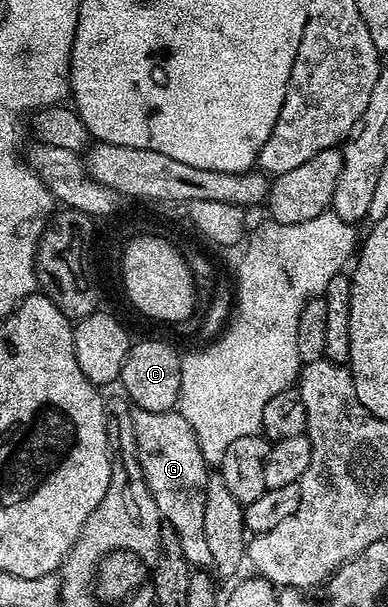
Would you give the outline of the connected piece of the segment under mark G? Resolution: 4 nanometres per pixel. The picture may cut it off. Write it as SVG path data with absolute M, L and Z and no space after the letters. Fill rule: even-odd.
M133 409L130 414L130 433L136 442L136 458L140 461L144 479L154 496L154 504L158 504L160 517L172 525L174 532L178 532L178 544L182 544L182 556L186 556L189 567L211 567L210 548L206 544L204 534L206 484L210 477L210 467L208 461L202 456L202 448L198 448L194 428L190 428L190 424L186 424L186 420L176 410L146 412Z

